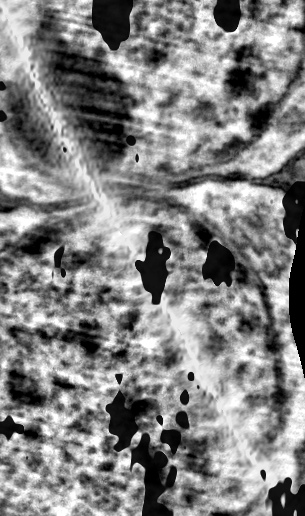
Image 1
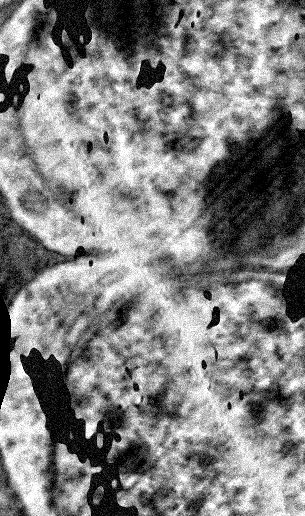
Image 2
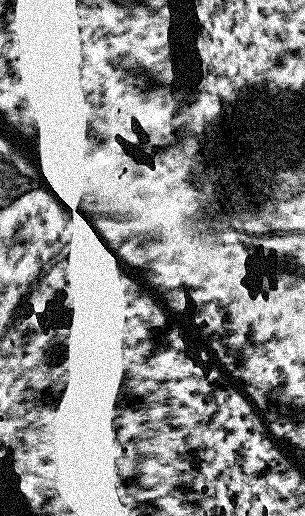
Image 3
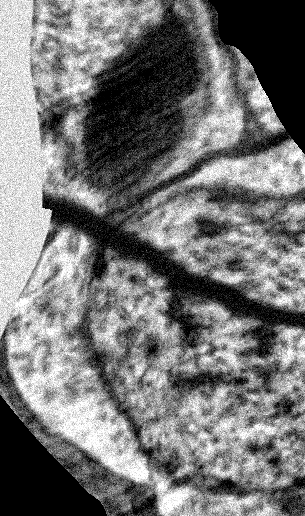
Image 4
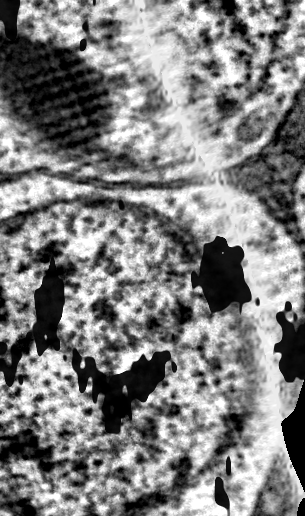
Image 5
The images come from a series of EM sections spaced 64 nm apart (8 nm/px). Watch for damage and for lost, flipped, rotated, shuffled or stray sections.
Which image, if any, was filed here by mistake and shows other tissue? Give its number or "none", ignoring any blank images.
none

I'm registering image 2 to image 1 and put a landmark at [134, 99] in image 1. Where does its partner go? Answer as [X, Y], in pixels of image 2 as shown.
[196, 188]

